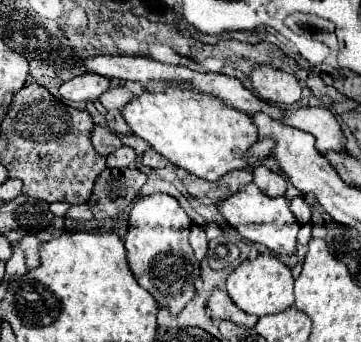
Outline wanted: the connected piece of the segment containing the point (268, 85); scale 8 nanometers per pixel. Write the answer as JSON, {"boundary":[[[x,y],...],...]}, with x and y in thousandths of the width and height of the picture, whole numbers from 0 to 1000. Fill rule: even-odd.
{"boundary":[[[715,193],[698,211],[698,246],[709,275],[748,304],[803,310],[831,292],[831,246],[814,216],[792,216],[753,193]]]}

